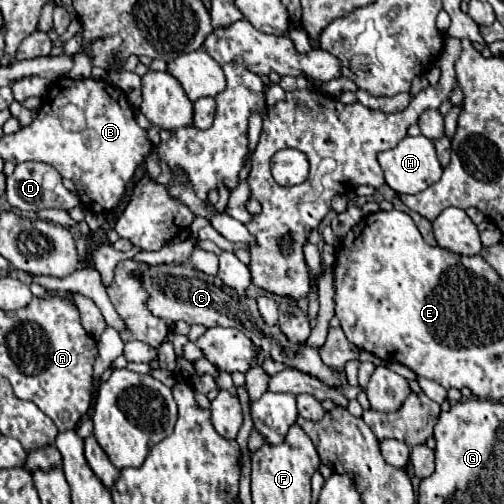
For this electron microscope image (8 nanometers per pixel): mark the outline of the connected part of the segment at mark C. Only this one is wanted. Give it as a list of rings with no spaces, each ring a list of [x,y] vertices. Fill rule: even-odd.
[[[159,264],[159,266],[153,266],[149,272],[145,272],[143,280],[145,280],[145,290],[149,292],[149,310],[155,316],[163,318],[165,322],[171,324],[171,322],[177,322],[177,320],[185,320],[189,324],[203,324],[207,328],[213,328],[213,326],[237,328],[249,340],[253,340],[255,348],[263,350],[267,358],[271,358],[275,362],[281,362],[287,368],[309,374],[309,376],[321,380],[329,388],[341,388],[343,384],[347,384],[345,370],[329,368],[321,360],[319,348],[309,346],[305,342],[301,342],[301,344],[289,342],[279,326],[269,326],[261,318],[255,298],[249,298],[245,294],[239,294],[235,288],[225,286],[219,276],[203,274],[203,272],[199,272],[191,266]]]

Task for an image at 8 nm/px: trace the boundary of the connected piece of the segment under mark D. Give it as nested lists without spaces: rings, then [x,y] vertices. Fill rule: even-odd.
[[[23,162],[7,178],[7,202],[23,212],[41,208],[71,210],[79,198],[61,184],[59,172],[43,162]]]

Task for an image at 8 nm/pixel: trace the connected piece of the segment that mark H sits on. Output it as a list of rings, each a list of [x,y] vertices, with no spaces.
[[[423,134],[405,136],[395,148],[379,152],[377,160],[379,160],[381,168],[383,168],[387,186],[393,188],[397,194],[403,194],[403,192],[405,194],[417,194],[417,192],[429,188],[431,184],[435,184],[441,178],[441,172],[443,172],[439,160],[437,160],[433,142],[429,138],[425,138]]]

